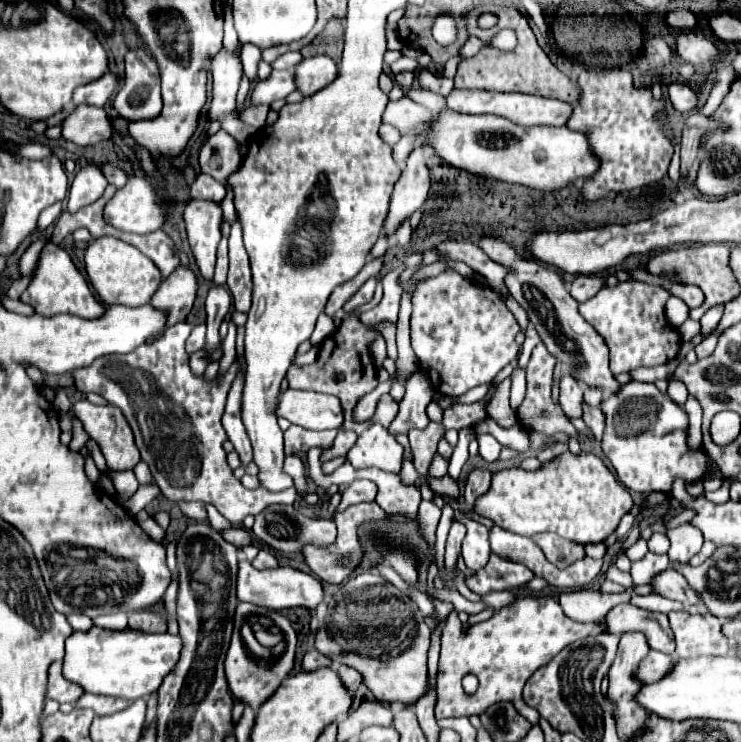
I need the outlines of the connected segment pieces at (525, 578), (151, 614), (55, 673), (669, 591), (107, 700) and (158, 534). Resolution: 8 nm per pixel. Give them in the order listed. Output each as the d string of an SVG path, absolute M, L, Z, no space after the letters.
M492 554L486 568L478 570L476 574L470 574L466 582L472 592L484 596L490 592L522 588L532 578L534 578L534 572L530 572L524 564L510 562L510 560L504 560L504 558L498 558L496 554Z
M142 610L142 612L130 614L130 628L142 630L142 632L166 632L166 622L154 610Z
M54 662L48 672L48 698L54 698L64 704L76 702L82 694L84 692L82 688L78 688L78 684L70 684L70 680L62 676L62 662Z
M672 568L664 570L662 574L658 574L652 582L654 590L658 594L662 594L664 598L670 600L678 600L682 604L700 604L702 600L698 600L698 592L694 592L694 588L690 588L690 584L686 584L686 578L680 572L674 572Z
M84 694L78 702L76 702L78 708L92 708L98 716L104 716L104 714L114 714L118 710L124 710L130 706L128 700L122 700L122 698L112 698L112 696L94 696L94 694Z
M145 510L140 511L136 517L138 525L157 542L161 542L165 537L165 530L161 528L153 517L149 516Z

